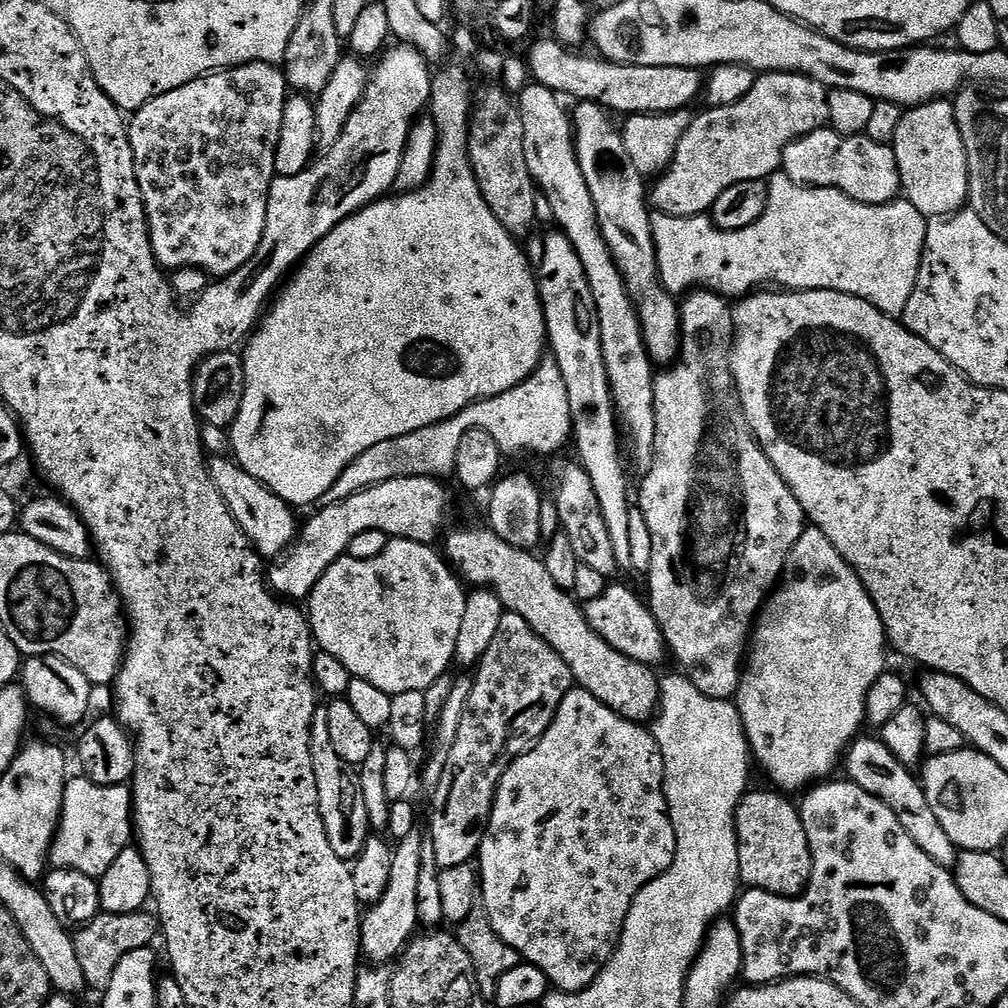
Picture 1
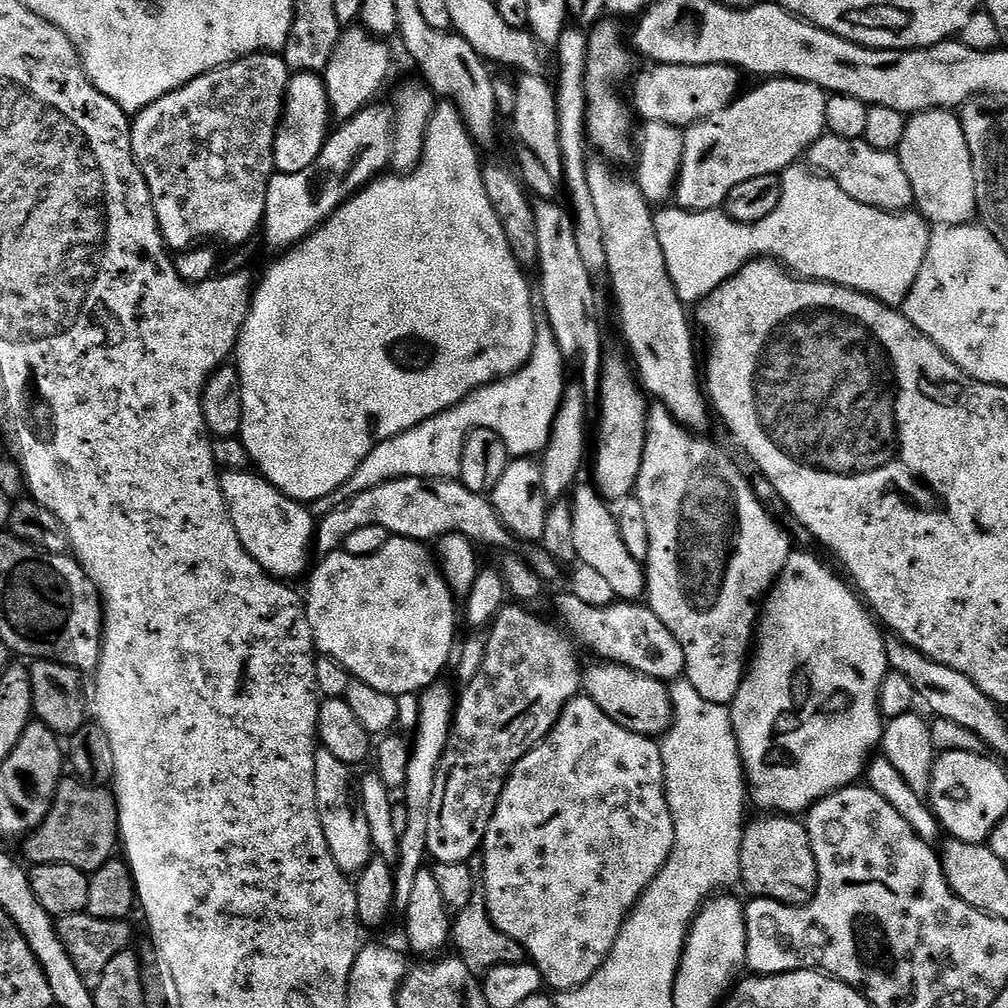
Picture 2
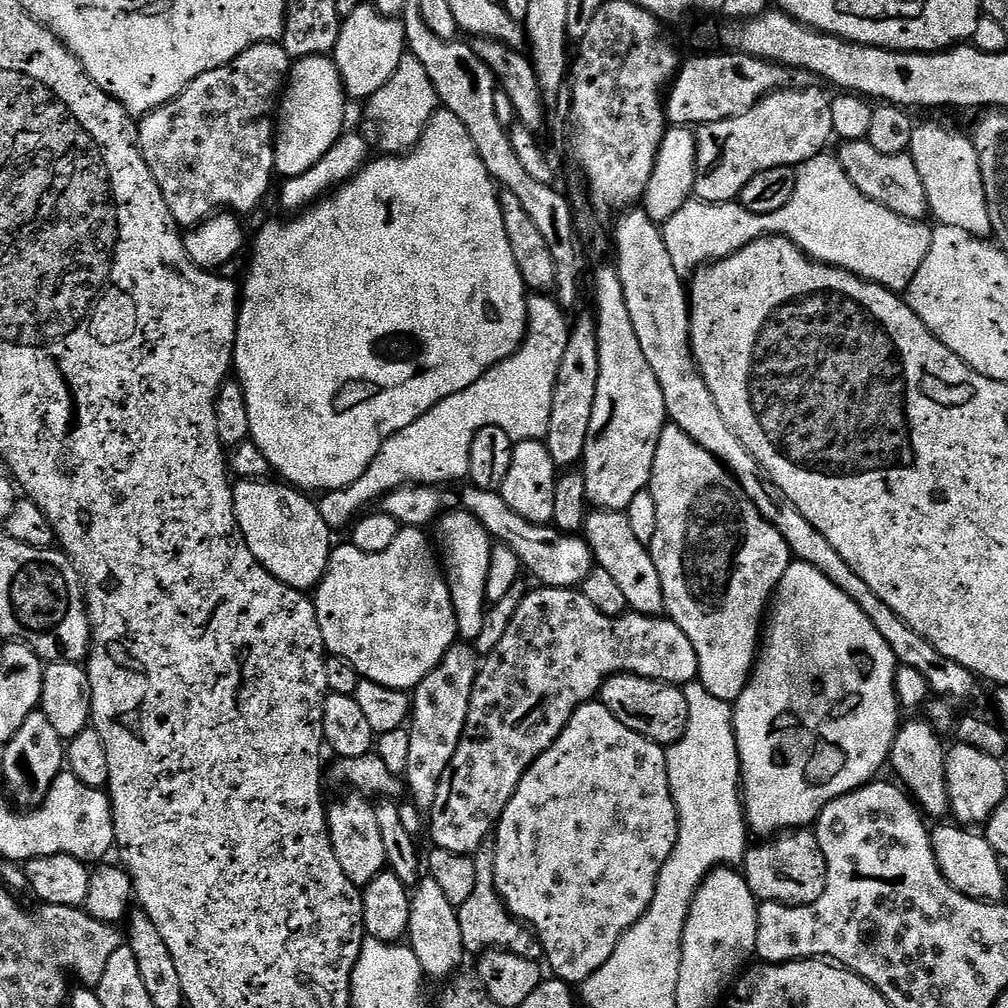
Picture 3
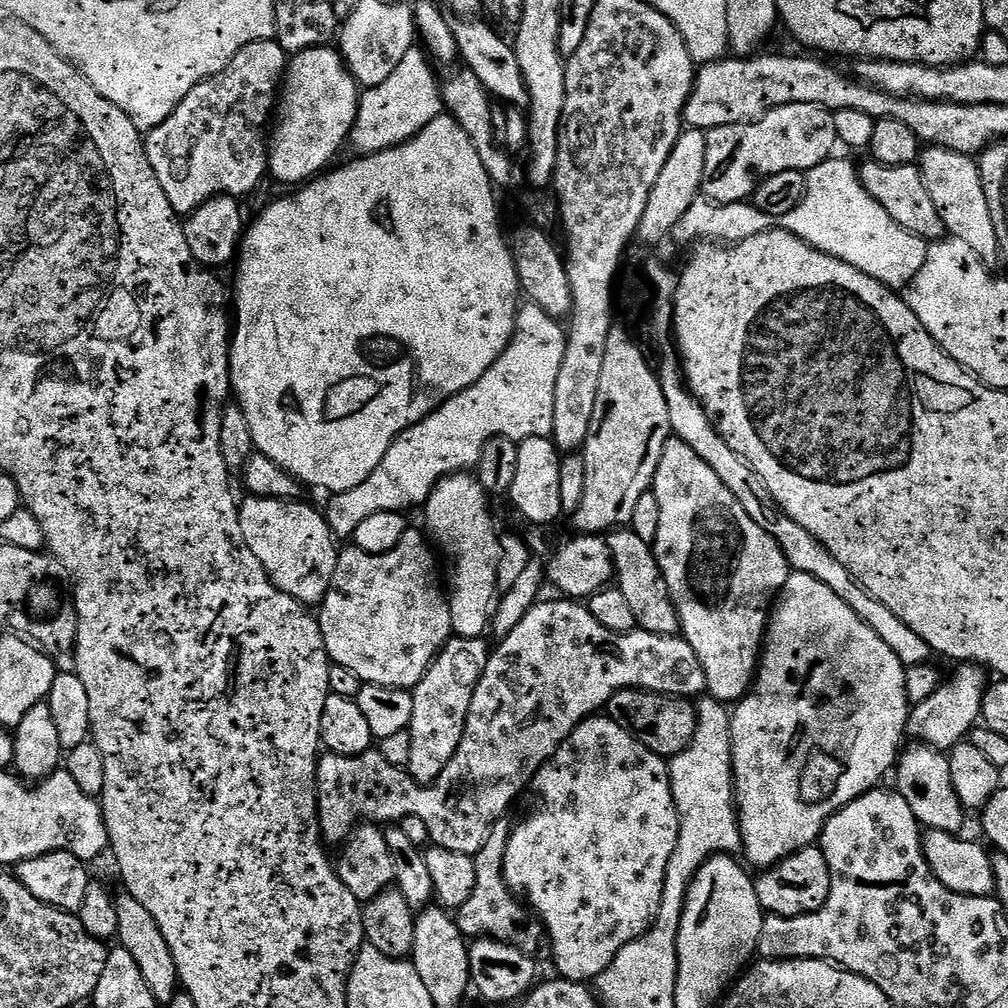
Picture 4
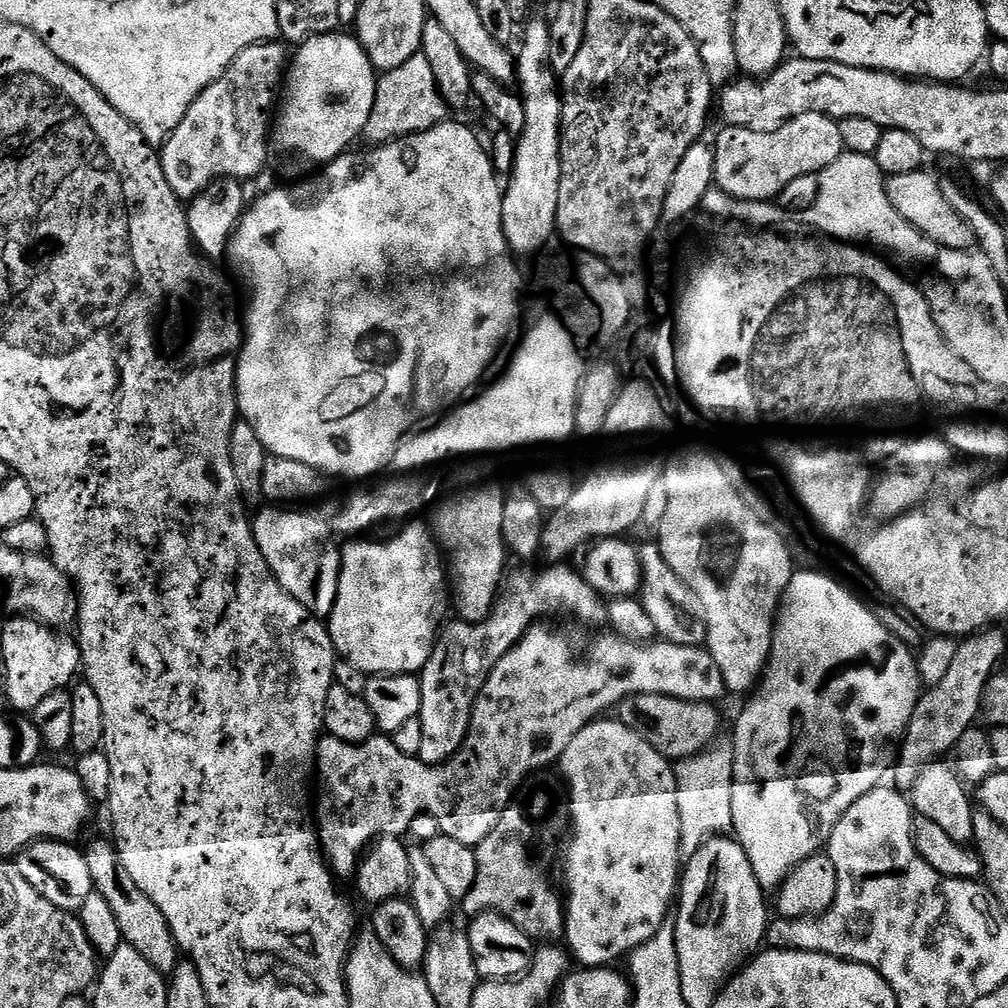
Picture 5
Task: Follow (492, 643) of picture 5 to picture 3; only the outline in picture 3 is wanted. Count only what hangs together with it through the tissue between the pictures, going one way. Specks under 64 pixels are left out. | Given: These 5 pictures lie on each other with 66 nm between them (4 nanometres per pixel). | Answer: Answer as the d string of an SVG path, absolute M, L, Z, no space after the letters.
M457 642L442 658L439 666L416 687L412 696L412 710L410 713L410 762L406 762L403 779L408 779L408 792L411 803L422 814L431 813L434 798L438 794L438 786L442 774L450 766L454 758L454 750L458 750L458 742L464 733L464 723L470 710L470 698L474 690L474 682L478 671L478 656L472 653L473 645L468 642Z

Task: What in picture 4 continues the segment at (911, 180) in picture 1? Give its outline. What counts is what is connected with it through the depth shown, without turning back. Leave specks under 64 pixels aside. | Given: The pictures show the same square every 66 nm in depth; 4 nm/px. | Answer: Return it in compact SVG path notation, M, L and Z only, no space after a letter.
M928 146L918 157L918 167L930 198L934 198L934 204L938 206L945 229L953 237L964 240L966 246L977 252L985 264L996 266L1002 259L1002 253L998 234L994 230L994 218L990 218L979 163L969 153L943 146Z

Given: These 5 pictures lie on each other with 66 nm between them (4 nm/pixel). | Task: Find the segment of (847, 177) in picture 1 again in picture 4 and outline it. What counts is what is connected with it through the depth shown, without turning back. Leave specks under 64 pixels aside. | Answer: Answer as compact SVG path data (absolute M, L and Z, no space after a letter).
M871 158L865 160L865 164L861 163L858 168L860 181L865 190L888 211L890 218L898 222L898 226L913 232L916 236L923 236L929 242L935 242L945 235L946 229L938 206L934 204L934 198L930 198L924 185L924 176L916 164L892 166L879 164Z

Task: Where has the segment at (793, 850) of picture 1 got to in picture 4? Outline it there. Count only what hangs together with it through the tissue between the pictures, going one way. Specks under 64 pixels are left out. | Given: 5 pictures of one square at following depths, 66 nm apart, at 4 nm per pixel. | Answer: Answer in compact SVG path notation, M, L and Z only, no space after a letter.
M818 846L799 848L785 860L763 869L759 875L755 877L756 893L765 913L773 916L805 916L818 911L826 898L830 898L830 866L826 862L826 854Z

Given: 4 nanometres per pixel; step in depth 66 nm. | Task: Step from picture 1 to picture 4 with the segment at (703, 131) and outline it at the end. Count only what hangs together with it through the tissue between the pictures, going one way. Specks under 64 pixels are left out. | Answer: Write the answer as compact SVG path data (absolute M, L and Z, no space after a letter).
M782 104L771 108L751 124L731 124L718 126L707 133L705 172L702 174L703 195L714 204L738 204L747 201L755 192L757 184L767 176L780 174L786 170L807 173L808 169L818 166L829 159L838 148L834 115L821 104Z

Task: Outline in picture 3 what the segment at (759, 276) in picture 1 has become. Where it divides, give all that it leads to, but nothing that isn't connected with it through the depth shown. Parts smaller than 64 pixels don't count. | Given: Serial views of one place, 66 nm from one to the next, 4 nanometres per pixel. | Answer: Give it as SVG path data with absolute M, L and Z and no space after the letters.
M821 154L810 158L795 169L794 194L790 202L782 206L782 210L765 216L749 215L745 224L746 213L739 203L705 204L703 200L690 199L673 217L662 224L666 251L670 254L670 262L674 262L674 270L678 270L681 278L691 278L701 268L718 260L725 260L727 256L742 250L749 240L758 240L761 236L785 236L805 256L811 256L821 264L839 265L841 256L842 259L848 260L847 271L859 276L861 280L866 280L869 284L880 284L889 292L903 293L910 286L914 274L918 274L918 266L922 266L926 259L926 250L930 250L932 241L932 228L927 223L896 216L888 208L866 198L853 186L850 178L846 178L837 157L828 155Z

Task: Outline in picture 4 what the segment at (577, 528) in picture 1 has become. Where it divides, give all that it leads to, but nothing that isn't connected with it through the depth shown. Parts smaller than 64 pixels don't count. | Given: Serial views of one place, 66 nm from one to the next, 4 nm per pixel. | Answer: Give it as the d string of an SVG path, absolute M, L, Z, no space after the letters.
M631 530L613 531L607 537L607 542L614 557L615 579L626 602L630 602L630 610L636 616L637 625L645 632L658 632L667 636L679 633L682 628L680 615L676 612L676 604L656 561L653 545L638 538L638 534Z

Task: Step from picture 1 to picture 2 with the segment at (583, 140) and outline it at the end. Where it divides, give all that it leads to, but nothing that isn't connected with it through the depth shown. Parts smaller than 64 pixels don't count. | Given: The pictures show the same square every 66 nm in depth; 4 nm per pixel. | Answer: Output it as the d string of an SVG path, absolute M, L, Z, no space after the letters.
M596 158L589 163L586 170L586 182L590 184L590 194L594 197L594 207L598 210L598 219L602 226L602 246L606 246L606 280L612 283L612 292L616 295L616 306L620 310L620 322L624 326L624 338L628 342L629 348L632 350L631 359L634 361L635 371L638 373L639 383L642 385L645 393L653 401L659 402L678 423L684 425L685 428L693 433L703 433L703 428L708 424L708 412L710 416L710 400L706 395L705 389L702 387L702 372L696 369L696 348L692 345L692 328L688 325L689 309L678 298L678 294L674 290L674 282L670 278L670 274L666 270L666 258L662 258L662 245L658 242L658 230L656 229L656 218L654 215L653 205L643 197L642 190L639 189L637 181L630 178L627 180L624 176L616 174L617 169L611 163L605 162L603 159Z

